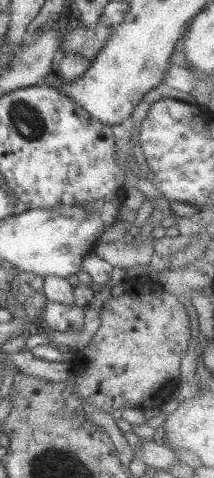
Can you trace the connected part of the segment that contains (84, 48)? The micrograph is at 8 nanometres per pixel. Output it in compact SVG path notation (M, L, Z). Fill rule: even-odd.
M97 24L95 27L89 28L70 28L66 34L62 35L60 48L63 47L63 54L67 50L73 50L88 60L92 60L111 35L112 28L112 26L103 24Z

